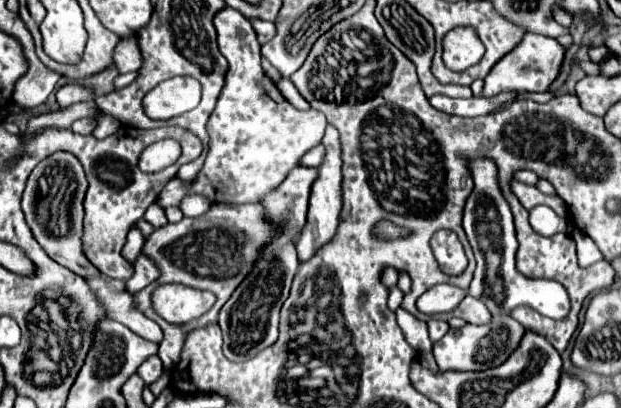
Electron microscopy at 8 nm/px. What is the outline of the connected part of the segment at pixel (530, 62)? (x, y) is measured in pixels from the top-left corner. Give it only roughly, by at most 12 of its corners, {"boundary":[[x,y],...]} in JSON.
{"boundary":[[526,34],[484,80],[484,96],[546,92],[566,48]]}

